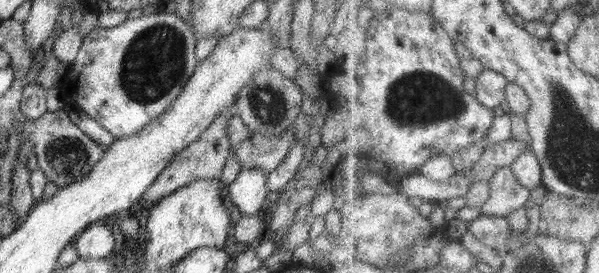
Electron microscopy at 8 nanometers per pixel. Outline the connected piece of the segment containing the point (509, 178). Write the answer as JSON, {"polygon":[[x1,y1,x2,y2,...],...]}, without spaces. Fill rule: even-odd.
{"polygon":[[513,165,502,167,489,183,492,196,481,208,484,215,509,217,524,208,532,198,533,190,520,182]]}

